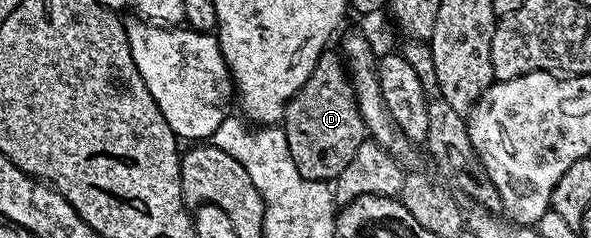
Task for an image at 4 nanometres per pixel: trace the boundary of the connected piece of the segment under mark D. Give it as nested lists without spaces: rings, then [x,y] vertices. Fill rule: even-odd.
[[[337,50],[323,51],[308,81],[304,81],[302,88],[286,104],[284,130],[296,169],[300,169],[305,179],[323,181],[334,181],[344,172],[356,149],[368,139],[354,96],[354,86],[350,84],[345,62]]]

